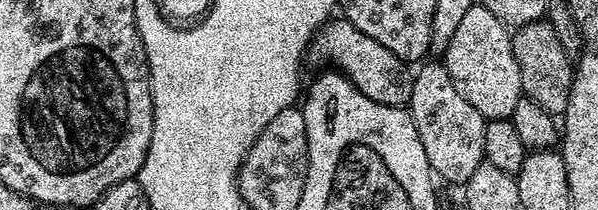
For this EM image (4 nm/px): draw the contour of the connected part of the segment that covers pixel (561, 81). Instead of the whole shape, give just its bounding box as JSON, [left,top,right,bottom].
[512,21,575,117]

